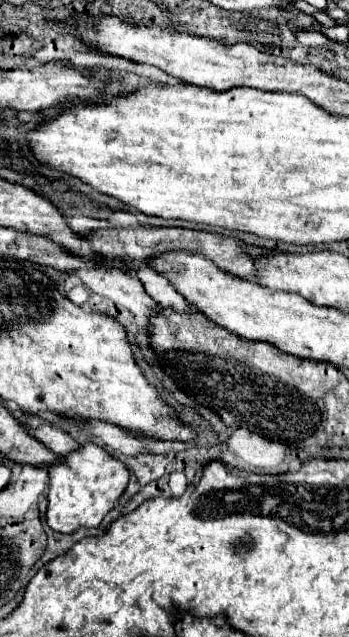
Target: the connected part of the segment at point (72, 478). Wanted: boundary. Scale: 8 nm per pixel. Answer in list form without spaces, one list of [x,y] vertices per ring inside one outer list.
[[[83,443],[61,461],[49,465],[49,507],[47,525],[59,533],[73,533],[79,527],[99,527],[103,517],[115,507],[129,483],[127,467],[95,443]]]

